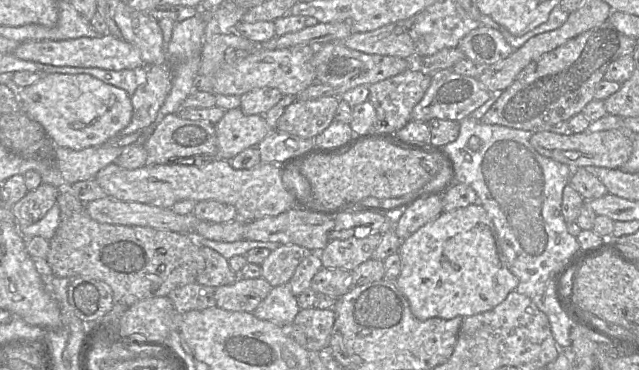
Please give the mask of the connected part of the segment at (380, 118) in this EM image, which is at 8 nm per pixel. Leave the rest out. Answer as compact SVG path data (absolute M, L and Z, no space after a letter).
M415 65L404 72L368 86L368 101L374 106L376 118L373 131L393 133L410 122L411 112L422 99L431 82L431 74L420 71Z

